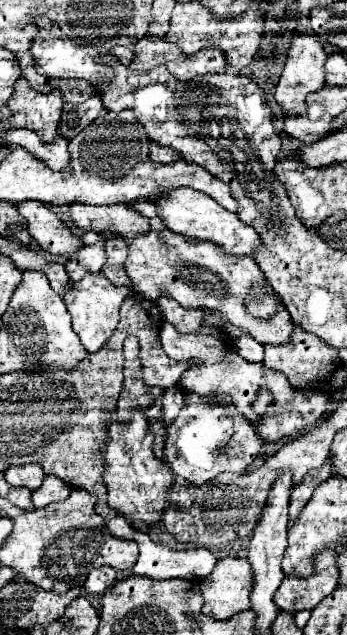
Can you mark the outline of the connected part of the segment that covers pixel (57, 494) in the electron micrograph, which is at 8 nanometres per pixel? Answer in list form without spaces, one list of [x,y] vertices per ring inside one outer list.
[[[48,474],[48,476],[44,476],[42,486],[32,492],[32,502],[36,508],[46,508],[46,504],[60,502],[68,496],[70,496],[70,486],[64,484],[64,480],[60,480],[58,476]]]

